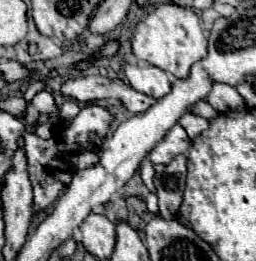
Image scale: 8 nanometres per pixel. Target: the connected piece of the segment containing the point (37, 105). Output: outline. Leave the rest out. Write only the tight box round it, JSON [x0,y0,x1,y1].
[27,89,59,125]

